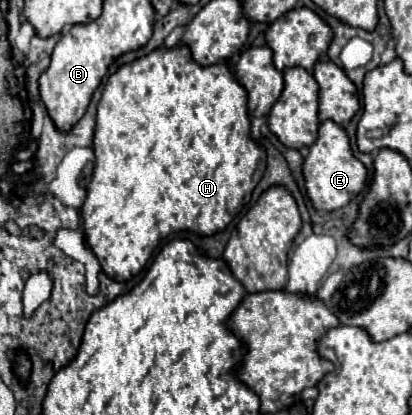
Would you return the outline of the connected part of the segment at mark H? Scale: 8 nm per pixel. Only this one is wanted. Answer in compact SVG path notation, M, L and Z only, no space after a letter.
M176 46L170 50L154 50L150 56L144 56L132 64L120 66L108 78L108 84L98 102L92 150L96 154L96 168L94 168L92 180L88 184L88 196L80 210L82 228L84 228L86 244L98 256L102 272L116 282L128 282L130 278L134 278L146 266L154 248L158 248L158 244L162 244L168 236L172 236L176 232L188 230L188 232L196 232L198 236L214 236L216 232L222 232L250 202L252 190L260 182L264 168L266 168L264 150L250 138L250 118L246 114L246 90L238 84L238 80L234 80L234 74L230 72L226 62L212 64L212 66L200 66L192 60L190 50L186 46Z

